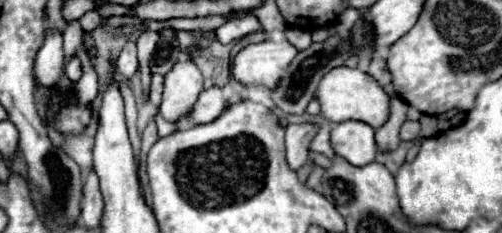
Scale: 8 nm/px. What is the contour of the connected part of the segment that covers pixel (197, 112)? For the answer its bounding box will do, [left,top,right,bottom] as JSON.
[185,87,225,125]

